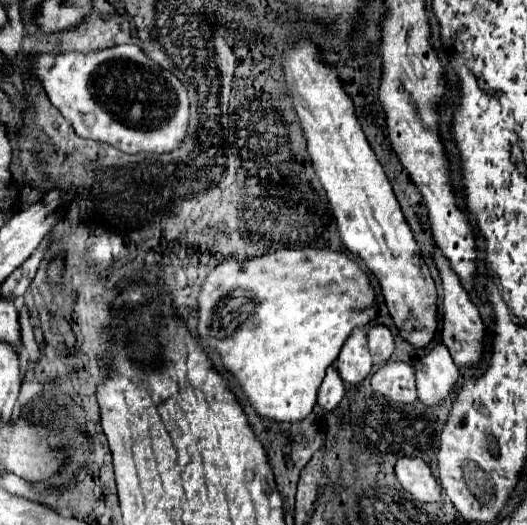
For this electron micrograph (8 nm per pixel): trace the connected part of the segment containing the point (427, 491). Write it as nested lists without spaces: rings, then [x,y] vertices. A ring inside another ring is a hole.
[[[402,457],[396,463],[396,475],[406,493],[416,501],[438,501],[442,487],[432,475],[430,467],[420,457]]]

